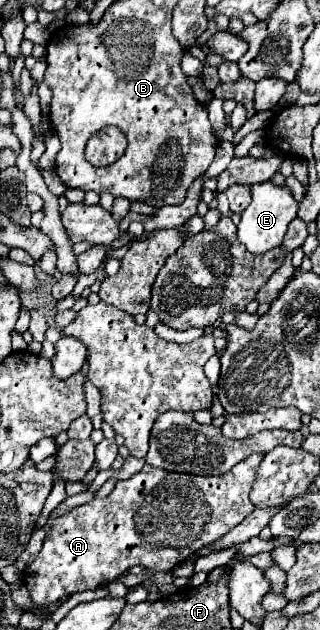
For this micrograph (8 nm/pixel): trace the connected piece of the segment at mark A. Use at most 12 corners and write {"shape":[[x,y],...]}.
{"shape":[[149,464],[55,518],[33,604],[171,572],[255,510],[223,476]]}

